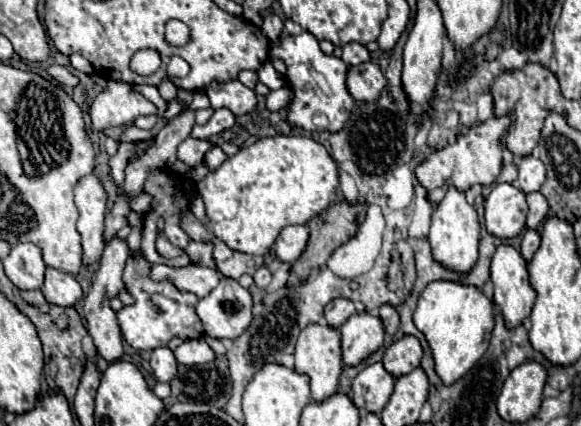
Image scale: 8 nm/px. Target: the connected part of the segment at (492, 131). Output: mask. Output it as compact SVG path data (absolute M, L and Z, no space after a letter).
M509 113L503 117L491 117L483 123L471 125L465 135L457 135L453 143L443 149L431 151L415 169L419 183L427 189L431 203L439 203L447 193L449 185L455 185L459 191L467 191L471 185L491 185L501 171L501 151L507 139L507 129L511 125Z

